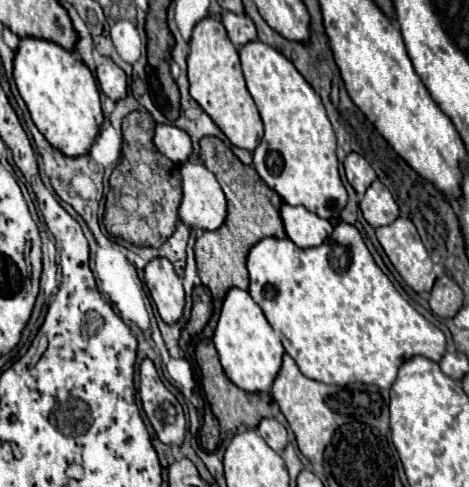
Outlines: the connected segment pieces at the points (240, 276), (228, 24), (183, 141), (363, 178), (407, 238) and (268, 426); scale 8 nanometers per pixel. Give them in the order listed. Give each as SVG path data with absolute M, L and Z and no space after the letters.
M202 137L200 139L200 159L204 165L216 175L218 183L222 185L222 191L228 201L228 215L222 227L214 231L204 231L196 243L194 243L194 255L196 255L196 267L202 283L210 289L214 307L218 309L222 305L224 293L230 287L248 287L248 271L246 271L246 255L248 249L264 239L264 237L286 237L284 225L280 219L280 197L274 195L270 189L262 185L260 175L254 171L254 167L242 165L236 155L218 139L218 137Z
M226 11L222 13L222 23L234 47L242 47L244 43L256 39L256 27L248 15L236 15L236 13Z
M156 125L154 145L160 153L164 153L174 163L186 161L192 153L192 141L188 133L176 125Z
M350 153L344 159L344 169L346 169L346 179L354 187L354 191L358 193L358 197L362 197L364 191L370 187L370 183L376 179L374 169L358 153Z
M398 217L392 225L378 227L376 237L406 285L416 293L428 293L437 277L432 259L412 221Z
M262 419L260 425L256 427L256 431L276 453L284 451L286 443L288 443L288 435L286 435L284 425L280 425L276 419Z

